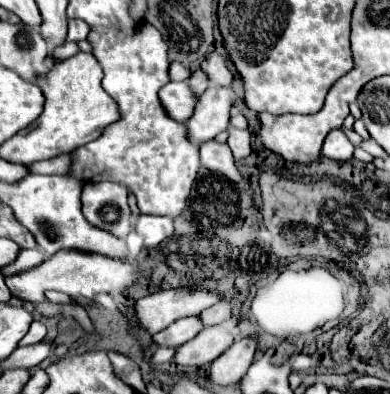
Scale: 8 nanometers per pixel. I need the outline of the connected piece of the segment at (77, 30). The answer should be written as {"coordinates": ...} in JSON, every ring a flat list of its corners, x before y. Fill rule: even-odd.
{"coordinates":[[71,19,69,21,69,37,67,39,71,39,71,41,83,41,83,39,87,39,87,35,89,35,89,25,85,23,85,21,81,21,81,19]]}

